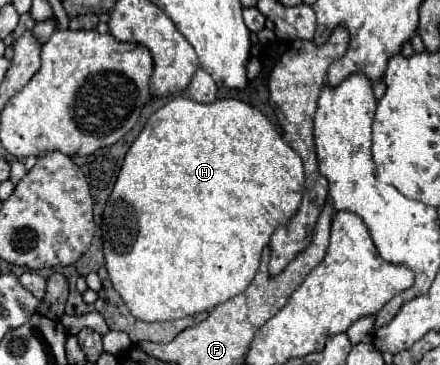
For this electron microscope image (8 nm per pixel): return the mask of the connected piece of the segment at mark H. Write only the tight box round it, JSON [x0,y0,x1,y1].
[102,93,304,323]

